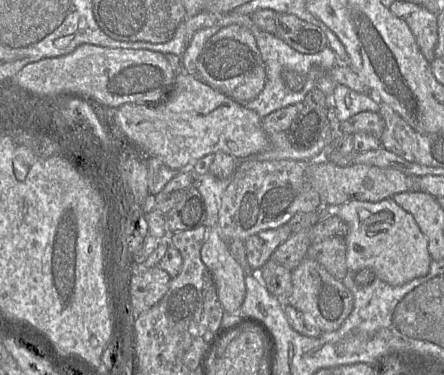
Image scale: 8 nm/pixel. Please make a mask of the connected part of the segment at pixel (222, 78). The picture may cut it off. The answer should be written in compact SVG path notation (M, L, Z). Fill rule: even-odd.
M232 24L210 37L198 57L196 78L239 104L256 98L264 89L267 69L251 31Z

